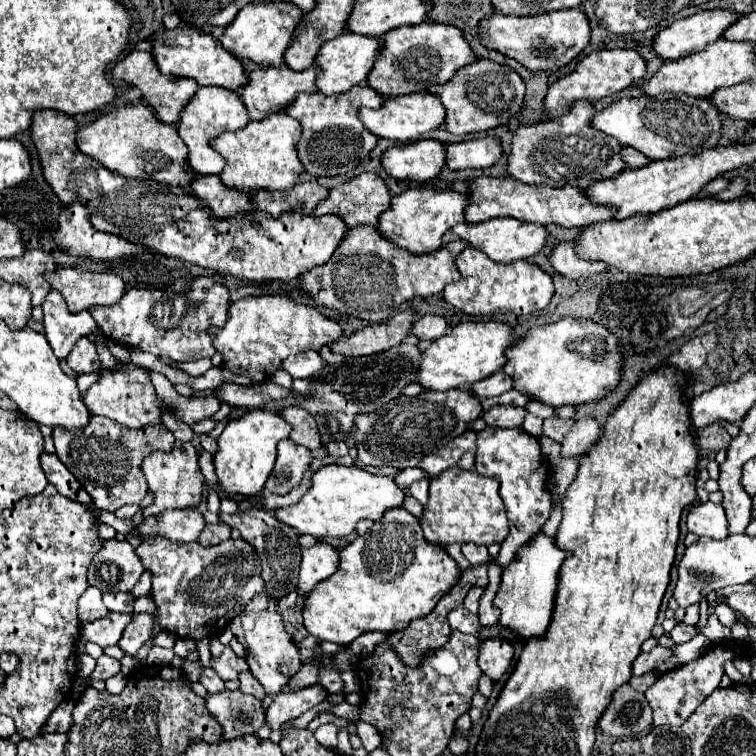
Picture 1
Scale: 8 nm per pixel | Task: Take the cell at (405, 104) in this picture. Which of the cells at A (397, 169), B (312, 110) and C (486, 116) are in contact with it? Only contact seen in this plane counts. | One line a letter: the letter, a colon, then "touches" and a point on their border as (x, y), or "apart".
A: touches (406, 142)
B: touches (363, 123)
C: touches (440, 103)

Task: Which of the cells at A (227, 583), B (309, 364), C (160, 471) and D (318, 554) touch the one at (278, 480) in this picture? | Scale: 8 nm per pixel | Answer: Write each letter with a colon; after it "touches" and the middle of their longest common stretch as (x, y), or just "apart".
A: apart
B: apart
C: apart
D: apart

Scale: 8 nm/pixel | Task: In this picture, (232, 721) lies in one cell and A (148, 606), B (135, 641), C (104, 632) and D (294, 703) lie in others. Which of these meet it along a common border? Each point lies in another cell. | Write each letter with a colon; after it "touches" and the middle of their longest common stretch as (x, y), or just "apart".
A: apart
B: apart
C: apart
D: touches (266, 715)

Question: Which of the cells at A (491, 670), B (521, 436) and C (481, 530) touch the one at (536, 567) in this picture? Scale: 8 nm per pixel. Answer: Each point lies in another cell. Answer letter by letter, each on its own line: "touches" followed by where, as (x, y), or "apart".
A: touches (504, 640)
B: touches (519, 549)
C: apart

